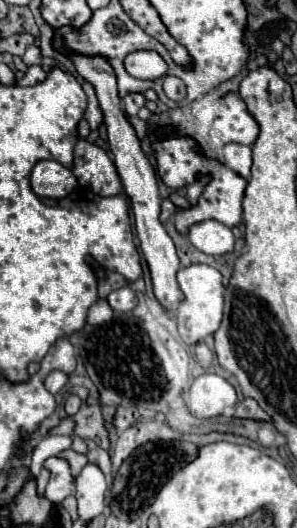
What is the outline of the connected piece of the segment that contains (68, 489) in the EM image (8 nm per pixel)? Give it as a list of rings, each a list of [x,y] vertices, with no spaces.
[[[49,458],[45,462],[45,468],[51,472],[51,480],[47,484],[47,498],[49,500],[65,500],[67,496],[75,494],[75,484],[73,476],[69,472],[69,464],[59,458]]]

